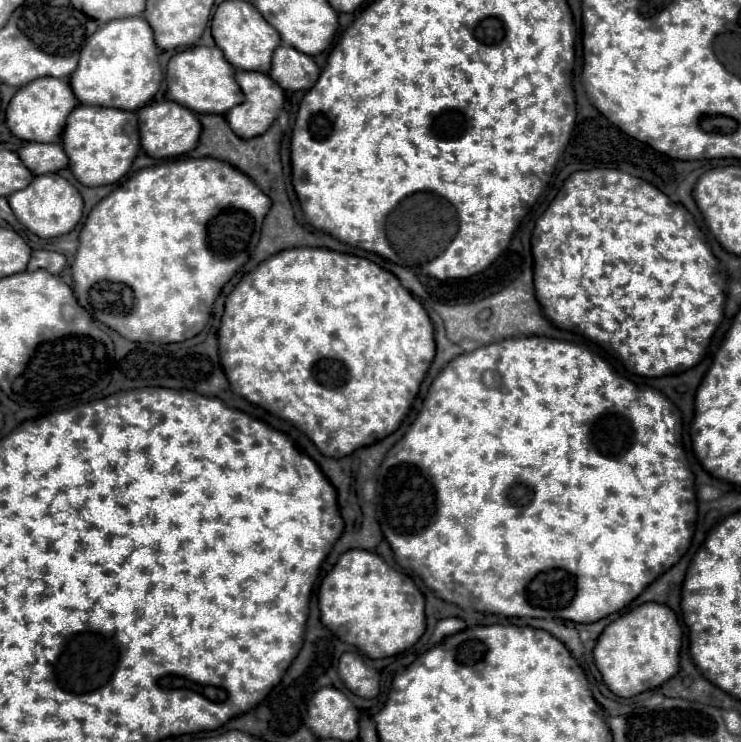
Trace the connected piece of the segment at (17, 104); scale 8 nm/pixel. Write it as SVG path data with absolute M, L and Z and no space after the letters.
M40 77L20 87L12 97L6 109L6 123L10 131L24 141L42 141L42 143L58 143L62 139L62 131L66 125L66 117L78 105L70 83L56 77Z

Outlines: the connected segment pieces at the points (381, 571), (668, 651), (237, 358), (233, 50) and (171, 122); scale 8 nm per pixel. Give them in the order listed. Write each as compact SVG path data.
M350 549L338 559L320 583L318 603L322 623L340 641L358 647L370 659L382 659L410 649L426 629L424 595L414 581L392 569L380 555L364 549Z
M642 603L636 609L628 611L626 615L612 621L602 635L596 641L594 647L594 661L598 671L602 673L602 679L606 687L618 695L618 697L634 697L638 693L644 693L648 689L656 689L662 683L666 683L670 677L674 677L680 669L678 665L678 653L680 653L680 641L682 641L682 629L678 625L676 613L662 603Z
M296 247L296 249L280 251L280 253L272 255L270 259L262 261L252 273L244 275L242 281L234 287L234 291L226 299L226 311L222 315L222 325L218 329L218 351L220 351L222 369L228 377L234 393L238 393L240 397L244 395L246 401L277 416L272 417L271 420L273 418L284 419L286 422L281 422L281 428L278 430L289 435L295 443L297 443L297 431L301 433L302 427L302 431L314 441L314 445L320 449L322 455L344 457L360 447L366 447L366 445L372 445L372 443L384 439L386 435L390 435L398 429L398 425L410 411L412 401L418 395L420 383L436 355L436 343L434 343L434 327L432 327L432 321L430 321L426 309L412 297L412 293L408 289L404 289L400 285L396 275L392 275L390 271L384 271L380 265L376 265L364 257L338 253L332 249Z
M224 1L218 5L212 17L212 37L216 45L222 49L224 57L236 67L244 71L270 71L270 61L274 49L280 45L278 31L260 15L260 11L246 1Z
M162 101L162 103L150 103L150 105L142 107L138 111L138 117L140 117L142 149L150 157L154 157L154 159L178 157L178 155L184 155L184 153L196 149L202 127L200 127L198 117L190 109L186 109L174 101Z

